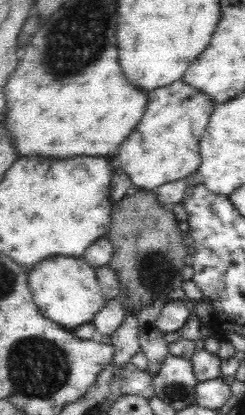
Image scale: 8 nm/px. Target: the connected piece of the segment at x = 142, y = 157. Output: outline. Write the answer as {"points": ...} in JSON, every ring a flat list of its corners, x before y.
{"points":[[182,78,149,91,146,113,119,145,118,152,110,157,110,171,116,168,124,170,132,180,133,188,146,190,155,190,197,171,201,162,199,142,214,106,208,94,184,82]]}

